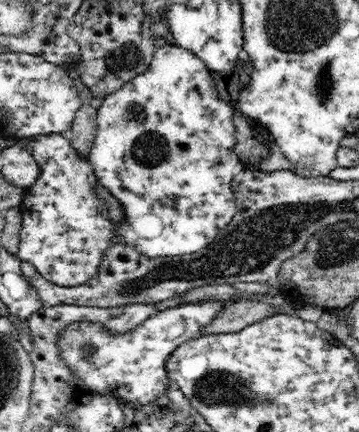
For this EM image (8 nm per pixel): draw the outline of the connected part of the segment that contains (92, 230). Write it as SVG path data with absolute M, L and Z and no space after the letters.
M64 134L33 136L22 140L17 139L17 142L23 150L32 152L33 159L39 162L39 169L43 172L35 184L30 187L29 194L25 194L22 204L17 207L21 211L22 223L16 256L22 262L31 262L39 275L53 284L64 287L85 284L91 280L91 277L96 276L96 270L99 269L104 257L104 250L116 243L111 239L111 218L107 215L105 200L101 200L95 194L95 188L99 183L93 175L91 164L86 158L79 157Z

